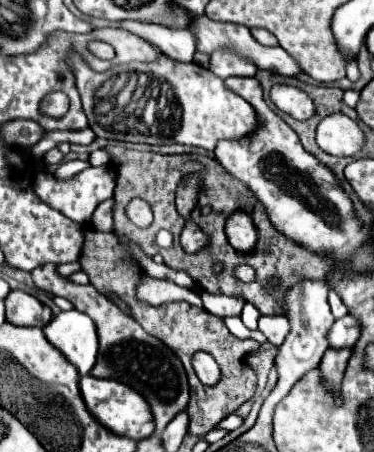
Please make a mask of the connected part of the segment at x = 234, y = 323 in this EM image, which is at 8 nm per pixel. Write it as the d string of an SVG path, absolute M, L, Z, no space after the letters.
M227 317L227 319L225 319L225 325L227 325L227 329L229 329L235 337L239 337L239 339L255 339L255 341L259 341L261 345L267 343L267 337L265 337L261 331L251 331L251 329L247 329L239 317Z

